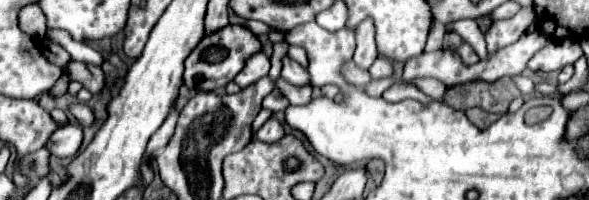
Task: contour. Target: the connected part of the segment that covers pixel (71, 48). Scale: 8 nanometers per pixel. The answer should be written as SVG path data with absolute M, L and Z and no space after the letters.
M48 30L48 32L46 32L46 36L48 36L48 40L58 42L58 44L60 44L68 54L70 54L70 58L80 60L80 62L92 62L92 64L96 64L96 66L100 66L100 64L102 64L102 54L100 54L98 50L90 48L88 44L74 42L66 32L56 30L56 34L54 34L54 30Z

